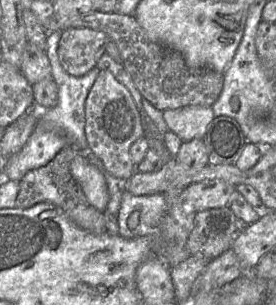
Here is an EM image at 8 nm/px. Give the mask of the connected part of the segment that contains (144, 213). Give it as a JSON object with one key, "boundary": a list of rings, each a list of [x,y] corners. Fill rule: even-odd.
{"boundary":[[[124,190],[117,214],[118,235],[123,238],[160,236],[160,222],[166,211],[166,200],[163,194],[133,195]],[[138,211],[139,225],[132,232],[127,225],[129,215]]]}

